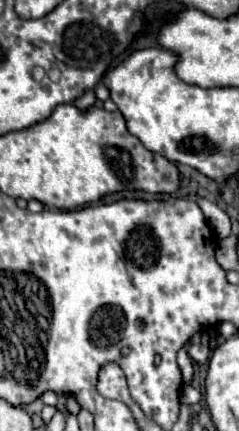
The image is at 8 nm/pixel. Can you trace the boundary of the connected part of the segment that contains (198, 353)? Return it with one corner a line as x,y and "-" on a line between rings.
192,344
190,350
188,350
188,354
190,354
190,358
192,358
194,362
206,364
206,362
208,362
208,356
210,356
210,350
208,350
206,346
202,346
202,344

